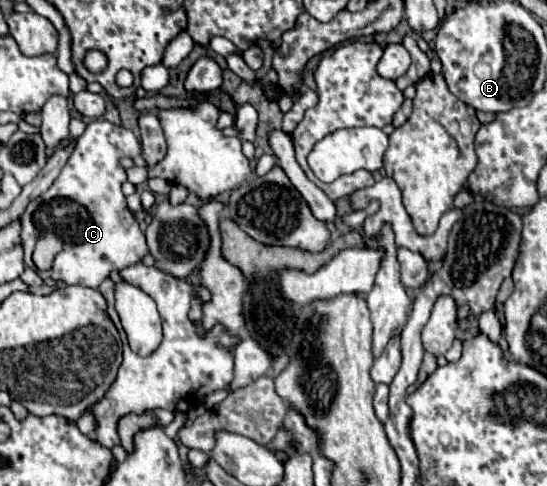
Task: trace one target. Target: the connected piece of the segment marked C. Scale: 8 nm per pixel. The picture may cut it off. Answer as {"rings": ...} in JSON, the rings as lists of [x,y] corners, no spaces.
{"rings":[[[105,119],[87,123],[87,129],[81,137],[75,141],[69,137],[63,139],[59,149],[71,143],[73,151],[55,183],[43,195],[33,199],[19,219],[21,245],[25,251],[25,265],[35,269],[31,253],[35,249],[35,241],[39,239],[39,229],[51,229],[51,233],[63,241],[63,249],[57,253],[53,267],[49,271],[39,271],[39,275],[43,279],[63,281],[67,285],[85,285],[97,289],[113,271],[123,271],[149,253],[145,235],[139,229],[135,215],[127,209],[125,195],[121,193],[127,173],[119,159],[133,157],[135,163],[143,163],[141,143],[133,131],[113,125]]]}

